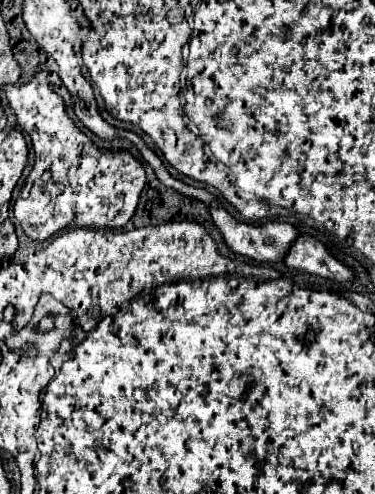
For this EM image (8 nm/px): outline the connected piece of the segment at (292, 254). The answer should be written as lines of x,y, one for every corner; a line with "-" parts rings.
299,235
291,243
289,251
285,253
283,263
287,267
303,269
307,273
333,279
333,281
341,281
341,283
355,279
355,273
347,265
343,265
339,259
335,259
327,251
327,247
311,235

